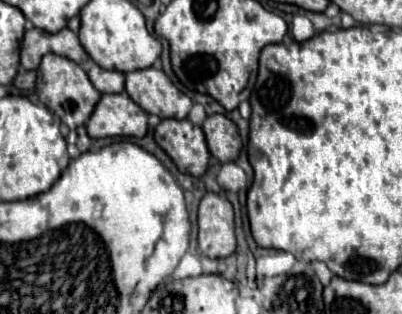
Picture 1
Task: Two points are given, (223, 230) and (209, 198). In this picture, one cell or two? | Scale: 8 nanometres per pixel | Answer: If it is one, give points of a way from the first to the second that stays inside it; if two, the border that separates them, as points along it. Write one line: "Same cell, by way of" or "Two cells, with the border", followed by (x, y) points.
Same cell, by way of (207, 212)

